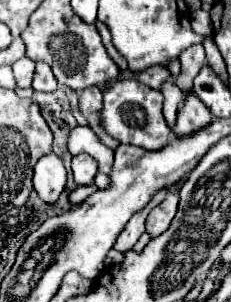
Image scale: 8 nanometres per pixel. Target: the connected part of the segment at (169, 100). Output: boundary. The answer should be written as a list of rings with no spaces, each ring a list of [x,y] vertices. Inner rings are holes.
[[[168,79],[162,85],[162,95],[164,95],[164,119],[168,123],[168,127],[174,127],[176,123],[176,113],[178,113],[178,103],[180,99],[180,89],[174,85],[172,79]]]

